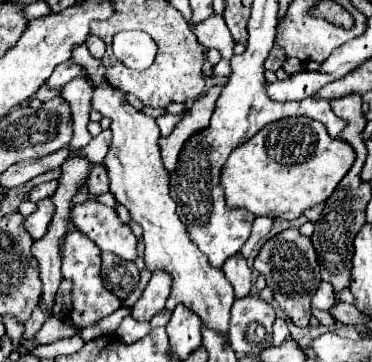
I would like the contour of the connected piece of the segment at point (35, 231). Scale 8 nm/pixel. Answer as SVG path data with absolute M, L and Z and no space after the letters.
M43 199L37 203L37 211L31 213L29 217L25 217L25 229L31 233L33 239L41 239L47 233L47 225L53 217L53 201L51 199Z

